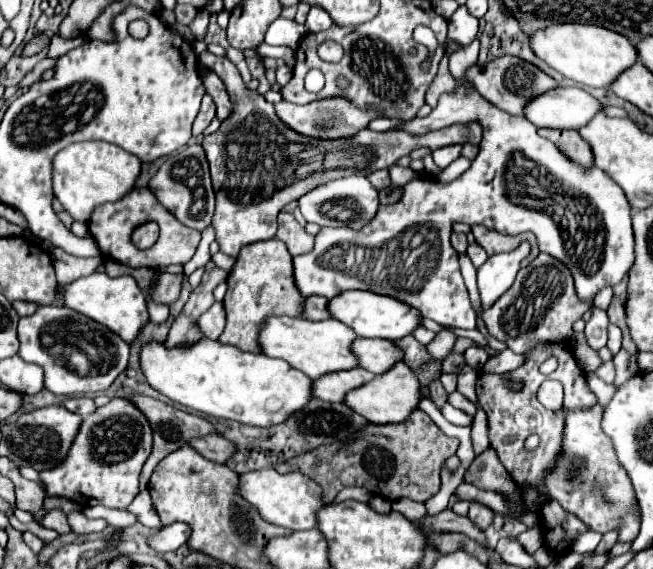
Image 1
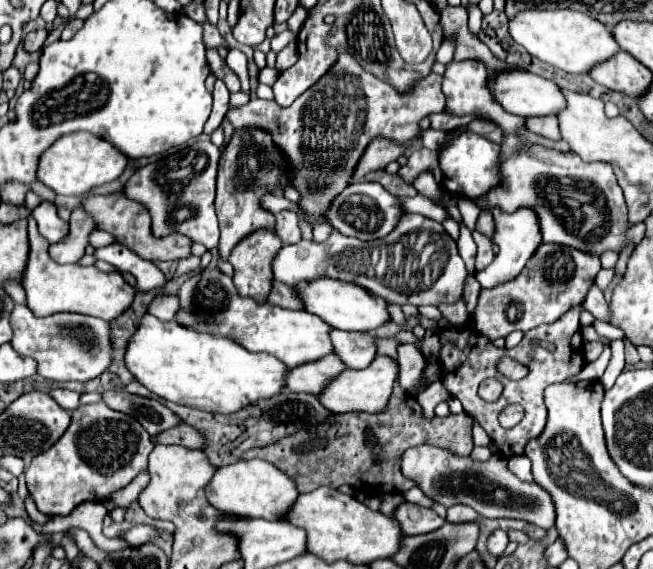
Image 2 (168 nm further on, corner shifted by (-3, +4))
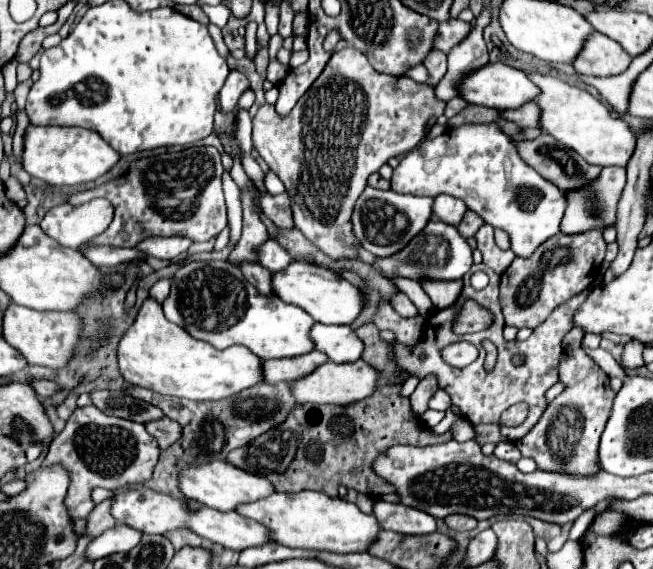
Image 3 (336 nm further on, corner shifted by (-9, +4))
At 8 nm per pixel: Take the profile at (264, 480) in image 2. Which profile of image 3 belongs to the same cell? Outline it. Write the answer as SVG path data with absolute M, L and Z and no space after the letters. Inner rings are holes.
M212 462L212 464L200 464L196 468L186 468L180 474L180 488L186 498L198 500L210 508L216 508L220 512L230 512L238 508L240 504L250 504L262 498L268 498L268 494L276 492L272 488L270 480L264 480L264 476L256 476L252 472L244 472L242 468L236 468L234 464L224 462Z

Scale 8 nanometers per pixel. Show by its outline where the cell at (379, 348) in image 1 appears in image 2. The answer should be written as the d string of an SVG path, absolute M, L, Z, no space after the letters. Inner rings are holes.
M330 330L330 342L334 354L346 364L346 368L366 368L370 360L376 358L374 352L374 336L368 332L344 332L344 330Z

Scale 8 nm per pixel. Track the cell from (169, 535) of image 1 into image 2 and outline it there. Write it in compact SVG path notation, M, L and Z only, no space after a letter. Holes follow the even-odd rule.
M136 524L130 530L120 534L120 538L126 540L128 546L142 546L142 544L150 542L154 536L156 536L156 532L150 526L144 526L144 524Z

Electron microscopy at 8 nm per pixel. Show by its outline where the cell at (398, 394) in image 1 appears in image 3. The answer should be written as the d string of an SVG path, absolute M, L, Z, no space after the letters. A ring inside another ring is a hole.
M356 360L350 364L336 364L336 362L326 362L320 368L316 368L310 376L290 382L292 386L292 394L300 404L336 404L336 406L344 406L344 404L356 404L360 400L366 400L368 396L372 396L372 392L376 392L380 380L380 370L376 370L374 366L370 366L364 360Z

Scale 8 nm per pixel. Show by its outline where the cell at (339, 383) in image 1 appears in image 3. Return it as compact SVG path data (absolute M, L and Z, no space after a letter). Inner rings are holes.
M316 350L304 356L294 356L294 358L284 358L284 360L264 360L264 380L268 384L292 382L292 380L308 376L324 362L328 362L328 356Z

